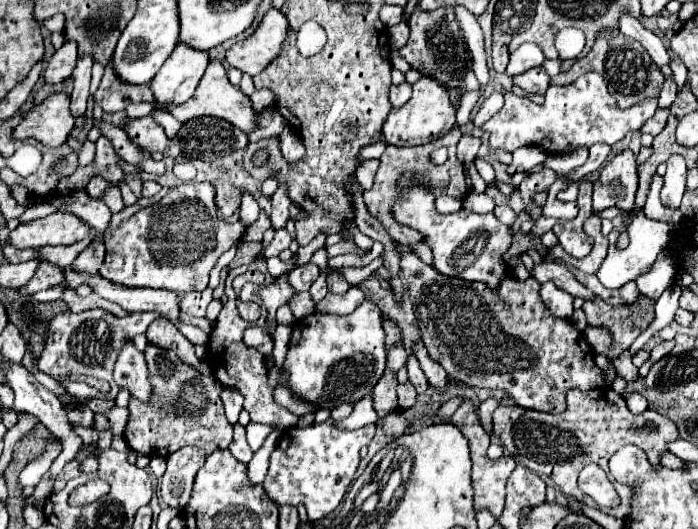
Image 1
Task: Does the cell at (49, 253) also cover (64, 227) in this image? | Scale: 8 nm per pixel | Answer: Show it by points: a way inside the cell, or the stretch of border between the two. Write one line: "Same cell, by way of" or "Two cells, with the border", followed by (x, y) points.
Two cells, with the border (36, 248), (45, 246), (69, 246), (75, 244), (79, 241), (82, 241), (86, 236), (88, 236), (89, 226)

